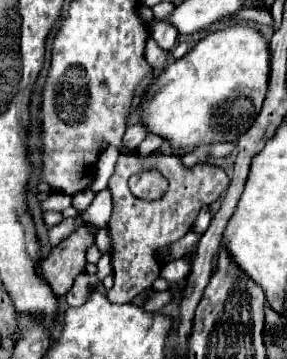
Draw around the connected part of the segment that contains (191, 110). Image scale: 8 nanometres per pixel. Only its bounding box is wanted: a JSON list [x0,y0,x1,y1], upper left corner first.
[139,24,269,150]

